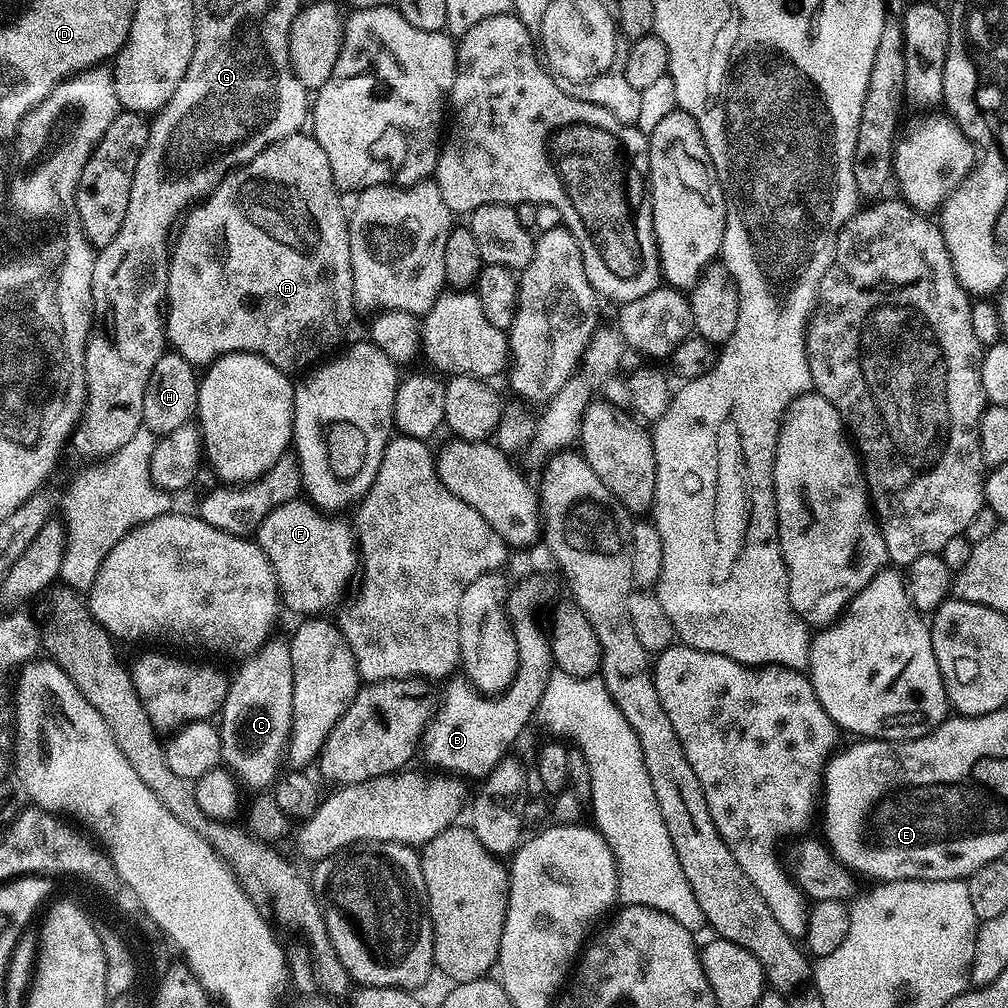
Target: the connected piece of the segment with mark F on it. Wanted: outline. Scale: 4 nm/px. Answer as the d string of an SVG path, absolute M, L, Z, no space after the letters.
M297 498L270 510L254 533L255 543L266 554L270 566L276 575L276 587L279 599L292 612L300 614L324 614L331 604L340 600L340 595L348 588L352 579L357 579L358 569L361 567L360 549L356 543L356 533L353 525L348 524L341 517L316 507L315 504L304 498Z

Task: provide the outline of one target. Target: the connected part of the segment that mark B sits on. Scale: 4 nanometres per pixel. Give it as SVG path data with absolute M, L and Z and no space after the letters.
M536 576L530 577L521 588L513 587L509 591L506 607L512 632L516 636L518 667L512 684L503 694L495 698L472 694L468 708L460 708L455 690L445 690L444 700L442 696L422 741L422 756L424 752L430 763L440 767L437 769L459 774L464 778L484 778L505 759L508 747L523 734L524 727L533 723L536 707L554 670L552 641L547 631L540 632L540 620L536 617L540 612L540 599L543 596L540 580Z

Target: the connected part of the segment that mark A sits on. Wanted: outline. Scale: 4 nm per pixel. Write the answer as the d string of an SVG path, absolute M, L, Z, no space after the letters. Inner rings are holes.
M300 131L282 138L276 144L259 152L249 164L244 164L235 172L228 173L228 177L211 192L207 200L195 205L187 213L186 219L183 221L184 229L182 229L182 224L179 229L180 237L178 237L179 232L175 237L168 263L167 343L193 366L207 366L228 352L249 352L270 362L279 372L300 374L311 369L321 358L327 357L329 355L327 352L343 338L344 331L347 330L348 323L352 320L352 312L354 313L348 217L346 204L343 204L340 199L342 196L330 174L330 158L326 158L326 150L322 150L322 146L318 146L315 136L307 136ZM339 272L340 296L336 296L336 275Z

